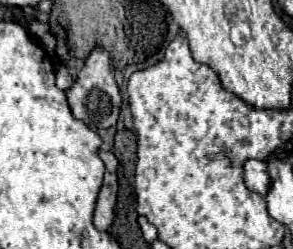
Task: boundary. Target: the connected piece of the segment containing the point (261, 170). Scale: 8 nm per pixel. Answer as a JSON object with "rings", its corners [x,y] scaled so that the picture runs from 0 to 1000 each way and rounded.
{"rings":[[[846,643],[833,659],[833,715],[840,747],[887,779],[915,771],[915,739],[928,739],[928,723],[915,723],[915,659],[894,643]]]}

